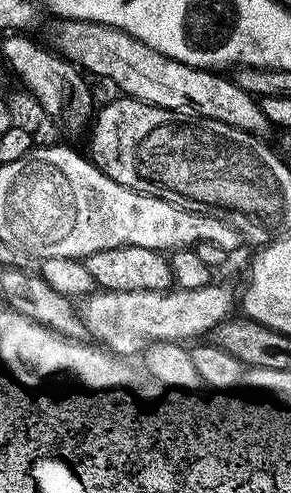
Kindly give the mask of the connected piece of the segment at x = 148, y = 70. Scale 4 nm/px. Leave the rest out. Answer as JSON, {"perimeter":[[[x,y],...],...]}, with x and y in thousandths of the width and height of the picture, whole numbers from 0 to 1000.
{"perimeter":[[[258,39],[213,43],[203,51],[192,99],[210,114],[254,126],[302,152],[320,150],[402,170],[416,183],[409,187],[433,197],[560,223],[660,223],[680,237],[746,243],[749,249],[880,276],[904,276],[931,260],[893,205],[756,148],[663,140],[595,124],[385,53]]]}

